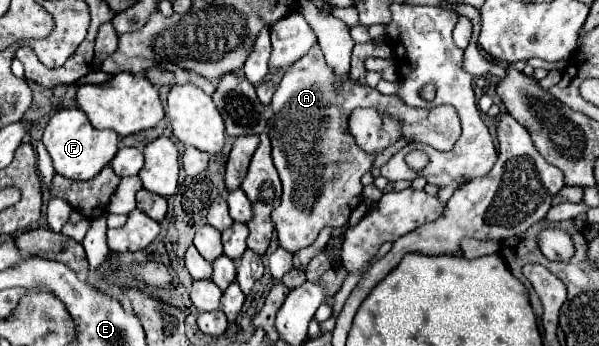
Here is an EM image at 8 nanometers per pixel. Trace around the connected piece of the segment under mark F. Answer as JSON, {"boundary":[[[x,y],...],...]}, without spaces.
{"boundary":[[[64,108],[58,110],[46,124],[42,142],[52,158],[54,170],[60,176],[72,180],[90,180],[94,178],[118,152],[118,134],[112,130],[96,130],[88,122],[86,114],[78,108]]]}

